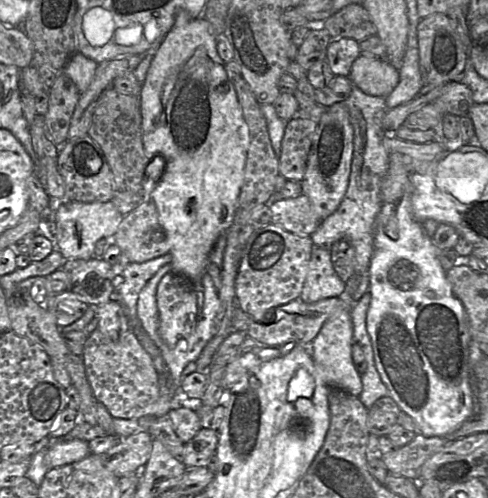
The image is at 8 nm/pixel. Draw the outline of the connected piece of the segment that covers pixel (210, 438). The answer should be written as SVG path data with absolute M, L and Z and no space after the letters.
M203 426L189 442L184 443L181 462L187 469L207 467L212 455L216 454L219 436L208 426Z

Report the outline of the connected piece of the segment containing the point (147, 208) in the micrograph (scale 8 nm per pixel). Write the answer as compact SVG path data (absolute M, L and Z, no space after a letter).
M153 201L144 202L124 215L112 239L129 262L146 262L170 251Z

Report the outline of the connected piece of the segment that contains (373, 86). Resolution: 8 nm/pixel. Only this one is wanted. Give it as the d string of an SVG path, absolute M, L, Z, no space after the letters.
M361 53L352 64L349 78L365 94L386 97L398 85L400 73L388 60Z

